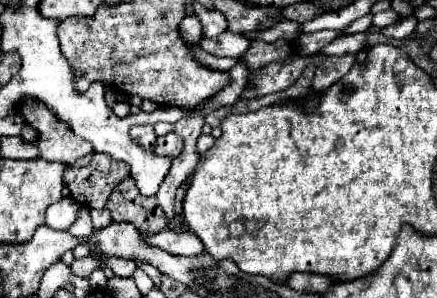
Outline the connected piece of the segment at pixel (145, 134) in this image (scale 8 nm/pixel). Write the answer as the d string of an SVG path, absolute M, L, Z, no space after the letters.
M152 125L132 127L132 129L130 129L130 137L132 137L136 143L142 143L142 147L146 147L146 151L154 150L156 135L154 135L154 127L152 127Z

